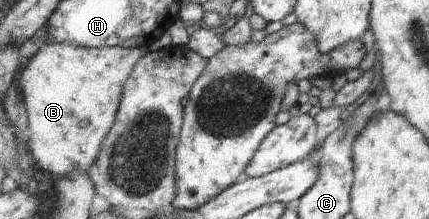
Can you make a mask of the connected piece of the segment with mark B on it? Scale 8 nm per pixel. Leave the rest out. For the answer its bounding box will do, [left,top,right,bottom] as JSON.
[16,40,147,176]

